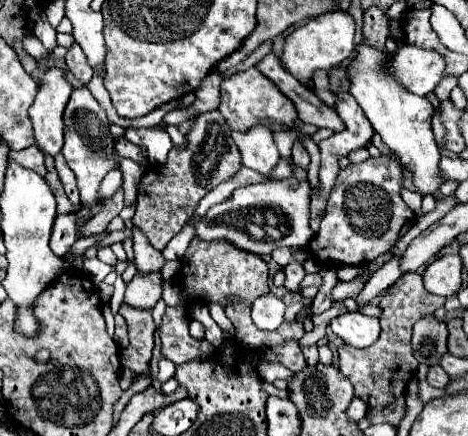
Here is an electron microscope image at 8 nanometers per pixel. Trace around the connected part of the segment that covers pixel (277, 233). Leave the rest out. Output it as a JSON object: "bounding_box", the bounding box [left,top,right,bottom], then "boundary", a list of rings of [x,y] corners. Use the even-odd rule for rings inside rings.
{"bounding_box":[197,177,313,255],"boundary":[[[295,177],[287,179],[269,179],[257,185],[241,187],[233,193],[231,199],[209,209],[207,217],[197,221],[197,235],[203,241],[213,241],[213,237],[229,237],[233,245],[241,245],[241,249],[249,249],[257,255],[271,255],[275,247],[287,243],[287,247],[303,247],[313,237],[309,227],[309,211],[311,205],[311,185],[309,181],[299,181]],[[253,223],[265,229],[265,237],[251,237],[247,233],[247,225]]]}

